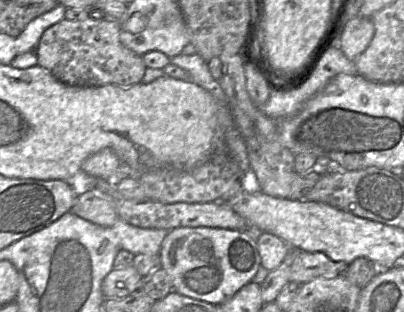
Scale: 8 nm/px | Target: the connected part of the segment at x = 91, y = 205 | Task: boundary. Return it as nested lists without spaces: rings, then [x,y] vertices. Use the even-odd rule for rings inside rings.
[[[95,190],[77,196],[71,212],[102,227],[111,227],[119,221],[113,205]]]

